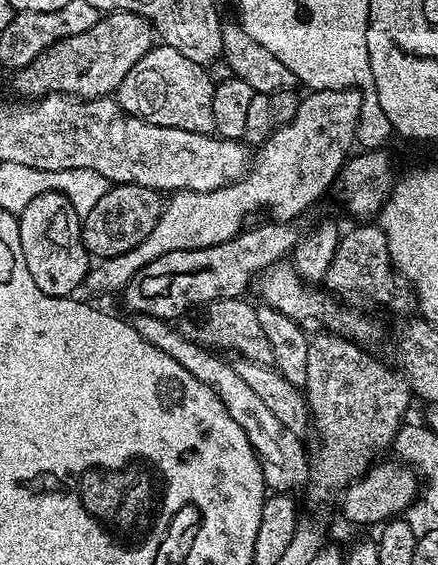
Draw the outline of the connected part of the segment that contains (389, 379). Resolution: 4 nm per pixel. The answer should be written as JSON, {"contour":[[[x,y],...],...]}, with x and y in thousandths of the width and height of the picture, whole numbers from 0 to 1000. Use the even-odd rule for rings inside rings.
{"contour":[[[751,584],[728,586],[705,596],[701,673],[694,696],[712,738],[712,758],[726,763],[726,795],[715,795],[708,816],[708,885],[735,892],[753,876],[779,873],[806,850],[836,841],[872,798],[900,784],[900,772],[922,749],[918,735],[941,710],[936,678],[916,657],[888,651],[872,637],[861,637],[845,623],[833,623],[824,607],[795,602],[779,591]]]}

